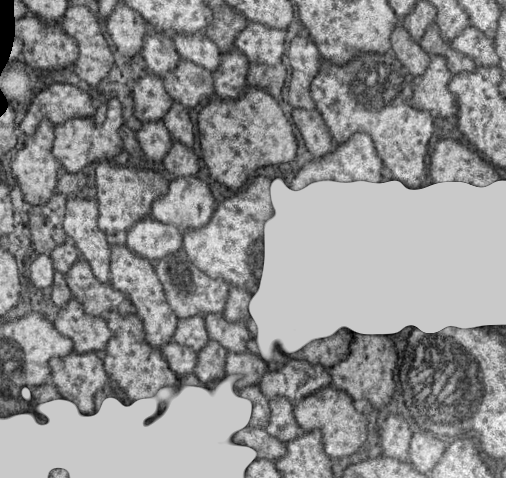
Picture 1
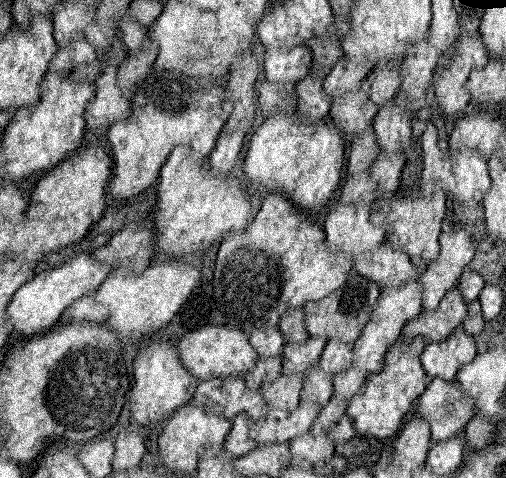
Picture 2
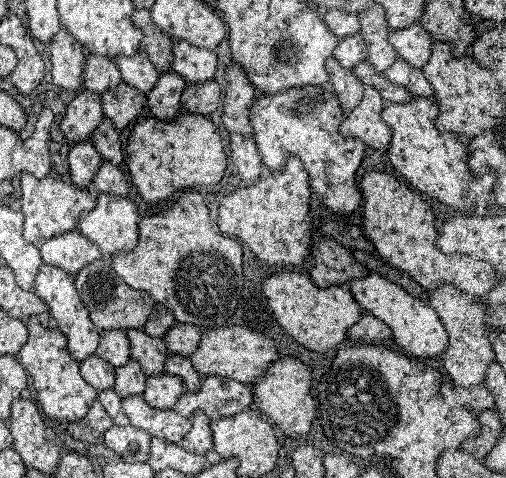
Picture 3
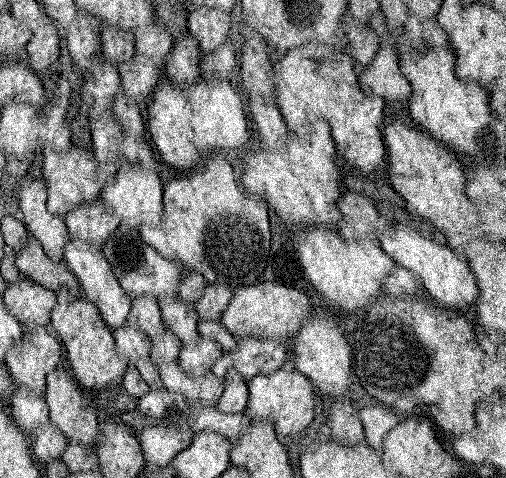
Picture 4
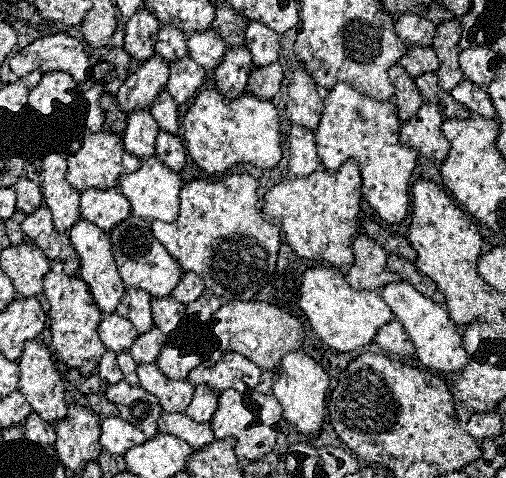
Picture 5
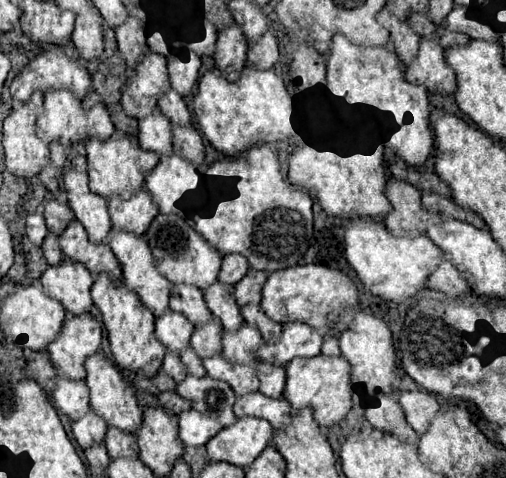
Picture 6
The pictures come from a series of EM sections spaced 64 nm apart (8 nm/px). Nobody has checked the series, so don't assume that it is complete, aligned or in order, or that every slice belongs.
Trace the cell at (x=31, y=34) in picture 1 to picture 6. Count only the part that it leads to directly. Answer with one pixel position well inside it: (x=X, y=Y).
(x=41, y=21)

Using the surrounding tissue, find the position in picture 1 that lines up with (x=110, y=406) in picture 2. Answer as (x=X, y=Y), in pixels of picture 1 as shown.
(x=417, y=401)

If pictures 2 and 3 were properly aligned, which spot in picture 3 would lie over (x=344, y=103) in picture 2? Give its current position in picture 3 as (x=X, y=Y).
(x=133, y=89)

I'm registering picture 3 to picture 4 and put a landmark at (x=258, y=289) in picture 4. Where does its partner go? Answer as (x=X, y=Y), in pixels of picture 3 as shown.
(x=227, y=334)

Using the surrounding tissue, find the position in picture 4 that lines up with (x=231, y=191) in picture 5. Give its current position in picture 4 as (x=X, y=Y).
(x=211, y=184)

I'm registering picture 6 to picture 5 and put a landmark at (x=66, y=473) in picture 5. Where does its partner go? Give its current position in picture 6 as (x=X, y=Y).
(x=154, y=474)

